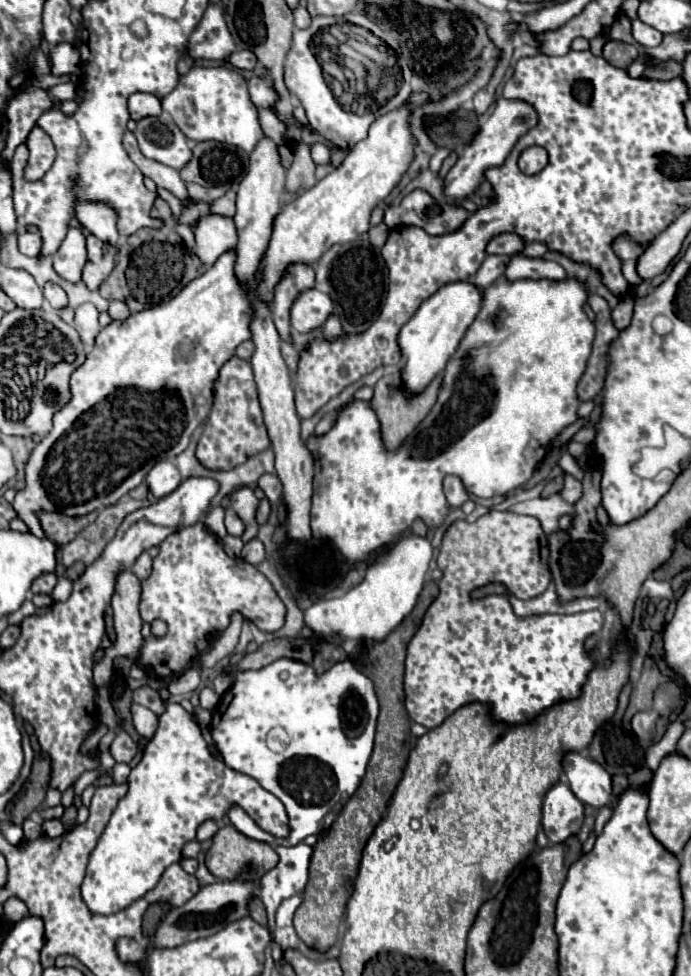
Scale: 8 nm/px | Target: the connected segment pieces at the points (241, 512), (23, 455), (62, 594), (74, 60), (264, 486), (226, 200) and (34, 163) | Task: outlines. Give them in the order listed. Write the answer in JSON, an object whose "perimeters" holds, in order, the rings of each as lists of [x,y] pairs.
{"perimeters":[[[[239,488],[231,494],[231,508],[237,512],[237,516],[245,524],[245,532],[253,534],[257,532],[257,522],[255,522],[255,512],[257,512],[259,500],[255,498],[251,488]]],[[[5,436],[5,444],[11,448],[15,466],[17,466],[17,478],[25,478],[25,460],[29,460],[29,452],[35,448],[35,442],[31,438],[19,438],[19,436]]],[[[61,576],[61,578],[57,580],[57,586],[55,586],[55,590],[51,592],[51,596],[53,596],[55,602],[61,602],[61,600],[67,600],[67,598],[69,598],[71,590],[73,590],[73,584],[71,584],[65,576]]],[[[69,42],[55,44],[49,52],[49,58],[51,58],[51,74],[53,76],[65,76],[65,74],[79,72],[81,58],[79,58],[79,52]]],[[[263,474],[259,478],[259,486],[265,492],[265,496],[269,498],[269,502],[277,502],[281,496],[281,480],[275,474]]],[[[229,190],[223,198],[211,202],[211,212],[221,216],[233,216],[235,214],[235,192]]],[[[33,128],[29,138],[29,162],[25,168],[25,178],[27,180],[39,180],[53,164],[55,160],[55,146],[51,142],[51,138],[41,130],[41,128]]]]}

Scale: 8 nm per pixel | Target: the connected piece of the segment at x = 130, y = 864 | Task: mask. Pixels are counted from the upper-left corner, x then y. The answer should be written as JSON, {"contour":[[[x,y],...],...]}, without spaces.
{"contour":[[[167,704],[165,712],[159,716],[159,726],[153,738],[147,742],[143,758],[135,768],[131,768],[127,786],[129,786],[127,794],[119,800],[117,808],[113,810],[105,826],[105,832],[101,834],[95,850],[91,852],[87,876],[81,886],[83,900],[95,914],[115,914],[133,904],[135,900],[139,900],[151,888],[155,888],[165,868],[177,862],[181,858],[181,848],[195,838],[197,828],[209,818],[219,822],[235,804],[241,806],[265,832],[277,838],[285,838],[289,834],[287,812],[281,800],[275,798],[271,792],[263,790],[257,780],[241,772],[235,772],[227,768],[225,762],[217,760],[211,754],[207,742],[203,740],[197,722],[181,704]]]}

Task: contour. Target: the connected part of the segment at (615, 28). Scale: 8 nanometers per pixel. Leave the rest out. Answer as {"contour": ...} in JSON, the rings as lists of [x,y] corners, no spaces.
{"contour":[[[619,14],[611,26],[611,34],[609,34],[613,40],[619,40],[619,42],[627,42],[627,44],[633,44],[633,46],[639,46],[633,36],[631,36],[631,22],[625,14]]]}

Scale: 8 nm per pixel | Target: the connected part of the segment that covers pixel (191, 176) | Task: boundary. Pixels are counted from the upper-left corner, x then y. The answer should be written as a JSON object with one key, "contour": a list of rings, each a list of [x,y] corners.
{"contour":[[[199,142],[193,146],[191,162],[183,170],[179,170],[179,174],[183,182],[195,182],[199,186],[219,186],[219,184],[241,182],[247,170],[249,170],[249,156],[243,150],[221,142]]]}

